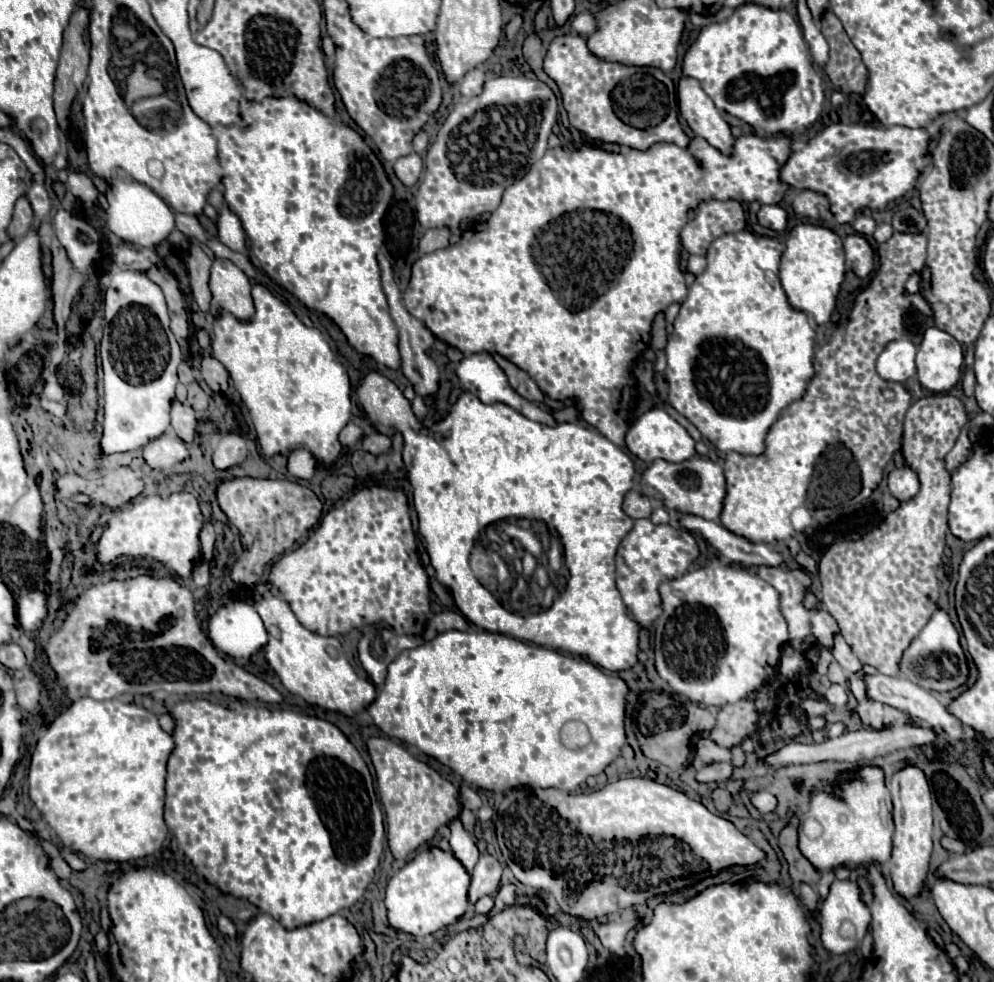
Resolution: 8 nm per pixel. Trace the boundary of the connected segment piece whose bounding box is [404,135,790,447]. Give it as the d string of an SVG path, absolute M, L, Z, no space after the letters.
M744 135L744 137L740 137L740 139L736 139L736 143L734 143L734 153L732 153L732 157L726 157L726 155L722 155L720 151L716 151L712 145L708 145L702 137L696 137L686 149L680 149L680 147L676 147L676 145L672 145L672 143L656 143L656 145L652 145L648 151L636 151L636 149L630 149L630 153L626 153L626 155L616 155L616 153L608 153L608 151L603 150L598 147L594 147L590 142L585 141L581 148L574 149L573 151L564 151L563 148L557 149L548 149L546 151L546 155L540 159L540 161L536 161L532 167L530 167L530 171L524 175L524 179L520 179L520 181L516 181L516 183L512 183L506 191L504 191L504 197L502 197L502 203L500 203L500 207L492 213L492 217L486 221L486 223L476 223L476 225L470 225L464 233L462 233L462 239L456 243L456 245L450 245L450 247L446 247L446 249L440 249L440 251L434 251L434 253L428 253L428 255L422 255L414 265L412 265L412 279L410 279L410 283L408 283L408 289L404 291L404 305L406 305L406 309L410 311L416 319L420 319L438 339L442 339L442 341L446 341L448 345L452 345L452 347L456 347L456 349L460 349L464 355L470 355L470 353L476 353L476 351L488 351L488 353L498 353L498 355L502 355L504 359L508 359L510 363L514 363L514 365L518 365L522 371L526 371L536 383L538 383L538 387L546 393L546 395L550 395L552 399L556 399L556 401L566 401L566 399L576 399L576 403L578 403L578 409L580 409L580 415L582 415L582 419L590 425L590 427L594 427L598 433L602 433L606 439L610 439L614 445L618 445L618 447L626 447L624 445L624 435L628 433L628 427L630 427L630 407L632 407L632 401L636 399L636 389L634 389L634 377L632 377L632 363L644 353L644 351L648 351L648 347L650 347L650 327L652 327L652 321L654 321L654 317L656 317L656 313L660 313L660 311L666 311L666 307L670 305L670 303L680 303L680 301L684 301L686 299L686 293L688 293L688 289L686 289L686 285L684 285L684 275L682 275L682 271L680 271L680 265L678 265L678 261L680 261L680 247L685 249L682 245L680 245L680 229L686 225L686 213L688 211L692 211L692 209L696 209L696 205L702 201L702 199L722 199L722 201L726 201L726 199L738 199L738 201L746 201L746 203L750 203L750 201L760 201L760 203L780 203L786 195L788 195L788 187L780 181L780 165L788 159L788 155L790 155L790 139L786 137L786 135L774 135L774 137L752 137L752 135Z

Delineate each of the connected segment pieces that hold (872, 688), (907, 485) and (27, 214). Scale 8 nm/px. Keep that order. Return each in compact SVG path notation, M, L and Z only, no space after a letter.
M878 673L878 675L872 675L872 677L864 677L864 679L868 683L868 699L874 699L874 701L880 701L880 703L886 703L886 705L892 705L896 709L902 709L902 711L914 715L916 719L920 719L924 725L930 725L936 731L942 731L944 735L948 735L952 739L966 739L964 727L962 727L960 719L956 719L942 701L938 701L934 695L930 695L928 691L924 691L924 687L912 683L910 679L904 679L902 675L888 677L888 675L880 675Z
M900 467L900 469L894 469L888 475L888 487L890 487L890 493L898 501L908 501L918 493L920 483L918 483L918 477L916 477L916 473L912 469Z
M20 197L16 201L16 207L14 207L14 217L12 217L12 223L8 225L8 237L12 241L18 241L26 235L26 231L30 229L32 225L32 219L34 219L34 213L32 213L32 207L28 203L26 197Z

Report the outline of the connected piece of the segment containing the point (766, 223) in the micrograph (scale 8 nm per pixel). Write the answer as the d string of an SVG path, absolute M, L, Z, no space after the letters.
M762 205L758 211L758 223L762 227L784 231L786 229L786 211L780 205Z

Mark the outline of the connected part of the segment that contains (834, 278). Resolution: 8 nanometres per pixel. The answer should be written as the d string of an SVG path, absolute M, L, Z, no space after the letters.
M798 225L788 233L786 251L780 263L780 281L786 291L788 303L796 311L810 313L816 325L826 325L836 307L836 297L840 283L844 281L844 249L842 239L826 227L820 225Z

